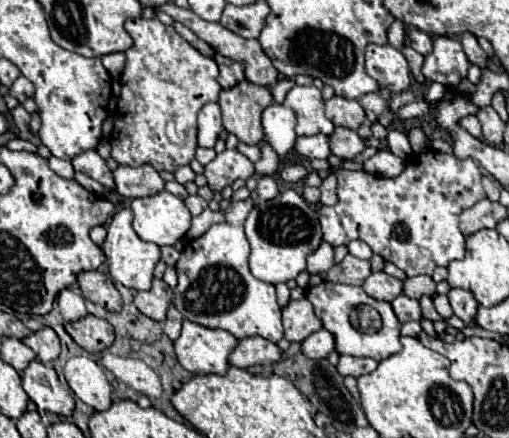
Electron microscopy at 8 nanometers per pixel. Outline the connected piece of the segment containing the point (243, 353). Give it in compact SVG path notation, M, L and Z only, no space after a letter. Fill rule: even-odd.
M260 336L240 340L240 344L230 354L230 364L238 368L248 368L256 364L270 366L280 360L282 360L282 350L274 342Z

